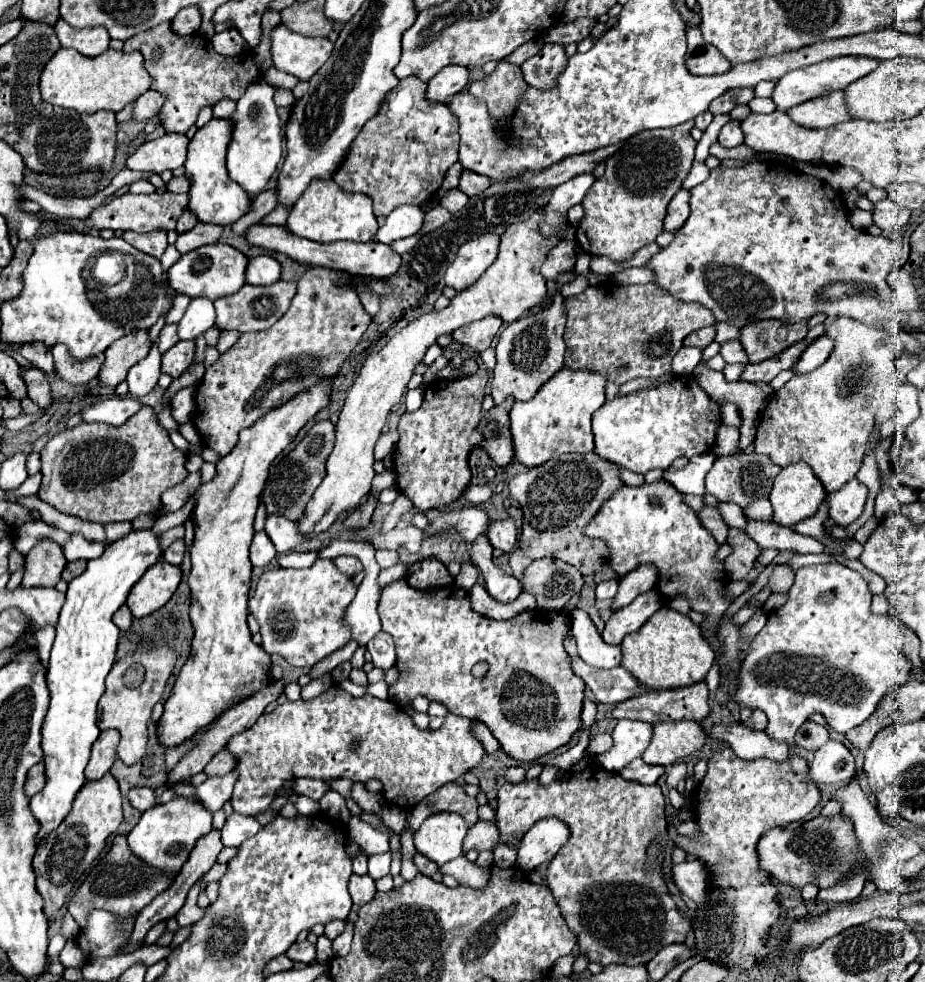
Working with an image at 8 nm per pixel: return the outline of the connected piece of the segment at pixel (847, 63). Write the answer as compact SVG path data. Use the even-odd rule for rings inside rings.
M838 56L838 58L832 58L832 60L824 60L820 64L812 64L812 66L804 66L804 68L792 70L792 72L784 74L784 78L780 78L776 82L772 100L776 102L778 110L786 112L788 108L792 108L796 104L802 104L806 100L812 100L816 96L828 94L832 90L844 90L854 80L858 80L858 78L874 72L878 68L878 64L880 64L878 60L866 58L866 56Z

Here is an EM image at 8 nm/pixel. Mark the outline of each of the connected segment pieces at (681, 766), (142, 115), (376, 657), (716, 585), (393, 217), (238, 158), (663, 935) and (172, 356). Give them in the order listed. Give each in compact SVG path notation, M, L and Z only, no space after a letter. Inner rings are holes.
M676 762L668 768L668 786L674 788L680 780L686 780L688 776L688 770L686 770L686 764L684 762Z
M148 90L144 92L138 100L136 100L136 106L132 110L132 120L130 122L136 122L136 124L144 124L146 120L152 120L156 118L156 114L160 112L160 108L164 106L166 102L166 96L158 90Z
M378 632L370 642L368 642L368 652L372 654L372 662L378 668L388 670L390 666L396 664L396 652L394 652L394 644L392 638L386 632Z
M658 480L644 486L620 488L620 492L616 492L586 526L586 534L608 542L612 548L610 562L618 574L628 574L640 564L656 564L660 570L656 588L664 598L686 594L692 610L708 614L706 624L702 624L704 634L708 632L708 626L720 622L730 606L722 596L726 584L724 564L714 560L718 544L700 526L696 512L682 500L682 494L678 494L672 484Z
M412 204L398 206L396 210L392 210L392 214L388 214L385 224L380 227L375 238L378 238L381 243L390 244L394 240L419 232L422 222L424 222L424 212L420 210L420 206L412 206Z
M258 76L256 82L246 88L246 94L238 100L238 108L232 114L234 134L228 146L226 164L232 180L238 182L248 194L258 194L266 188L282 158L282 128L272 94L272 86L262 76Z
M590 762L584 770L572 770L566 778L556 778L550 784L540 784L538 778L518 784L506 782L498 790L498 800L500 804L496 810L496 828L500 842L524 836L538 820L550 816L562 820L570 828L568 842L548 864L546 884L560 906L568 928L578 940L580 954L590 962L604 962L602 966L608 966L612 962L626 966L648 964L664 946L686 940L686 934L692 926L670 898L662 868L664 850L670 836L666 822L666 800L658 784L646 786L634 780L624 780L618 772L608 772L598 762ZM654 840L660 844L660 856L656 864L648 868L648 846Z
M184 340L172 346L166 354L162 354L162 372L170 374L172 378L178 378L194 360L196 356L196 342Z

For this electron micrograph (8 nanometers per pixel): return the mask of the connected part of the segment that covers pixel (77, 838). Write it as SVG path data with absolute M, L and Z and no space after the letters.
M106 772L100 780L88 780L76 796L72 814L64 818L56 834L52 832L48 838L44 838L44 846L40 846L34 854L32 866L36 872L36 888L44 898L44 914L48 920L52 920L52 916L68 902L82 872L100 856L102 848L106 846L106 838L118 830L120 822L122 794L112 772Z

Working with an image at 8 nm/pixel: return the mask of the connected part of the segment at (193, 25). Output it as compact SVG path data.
M186 6L172 20L172 28L178 34L194 34L200 28L200 22L202 22L202 18L200 18L198 6Z

